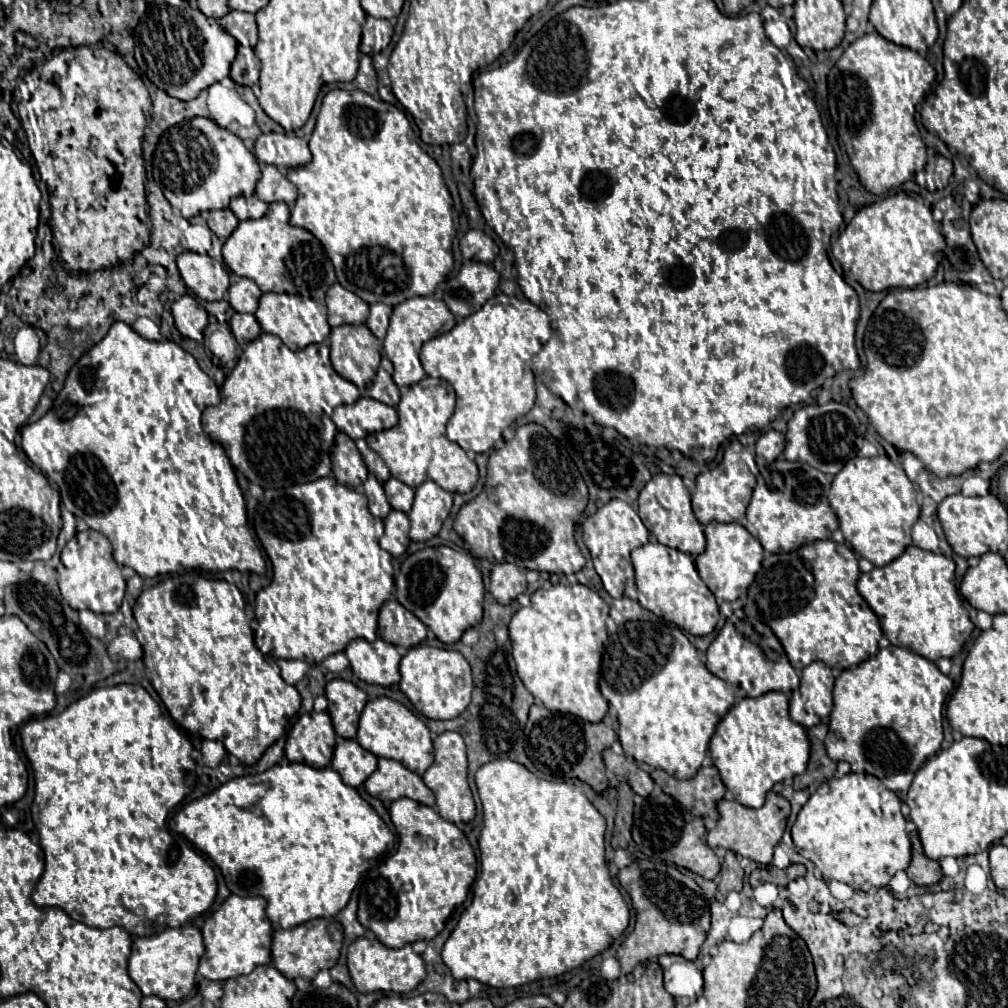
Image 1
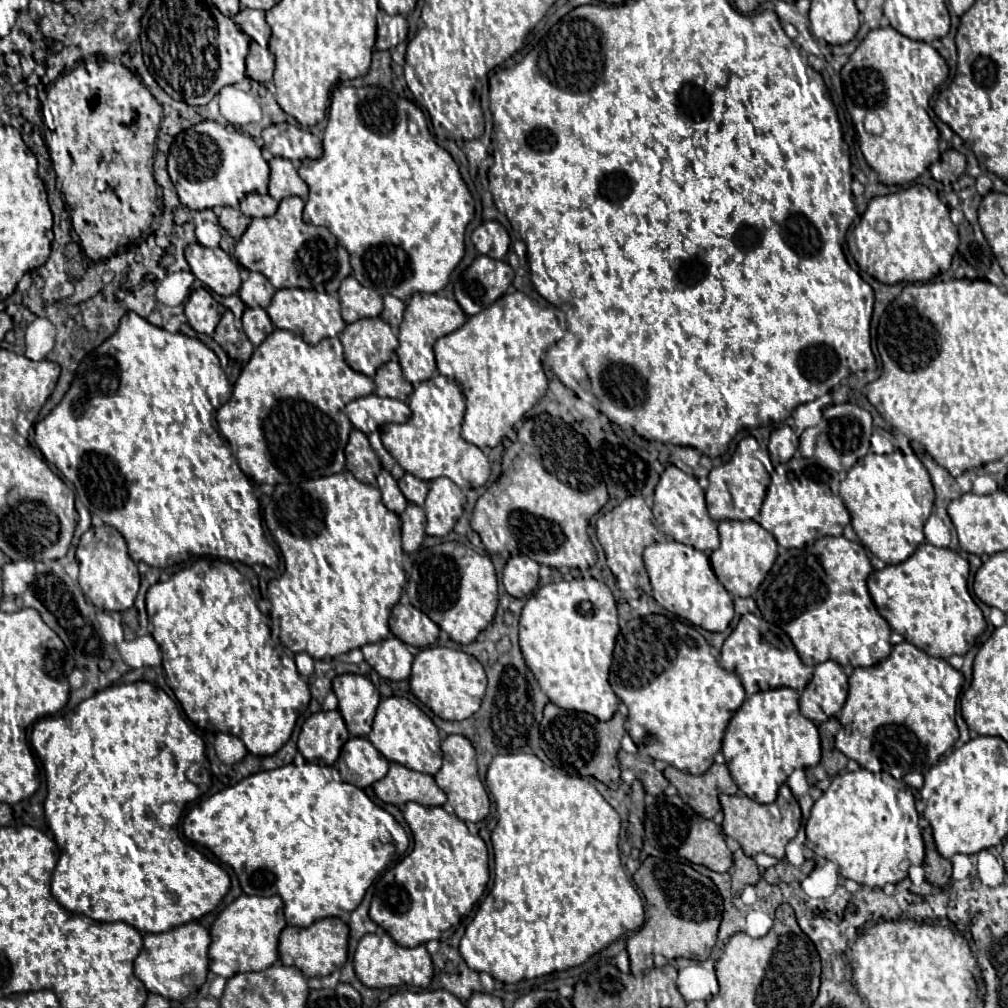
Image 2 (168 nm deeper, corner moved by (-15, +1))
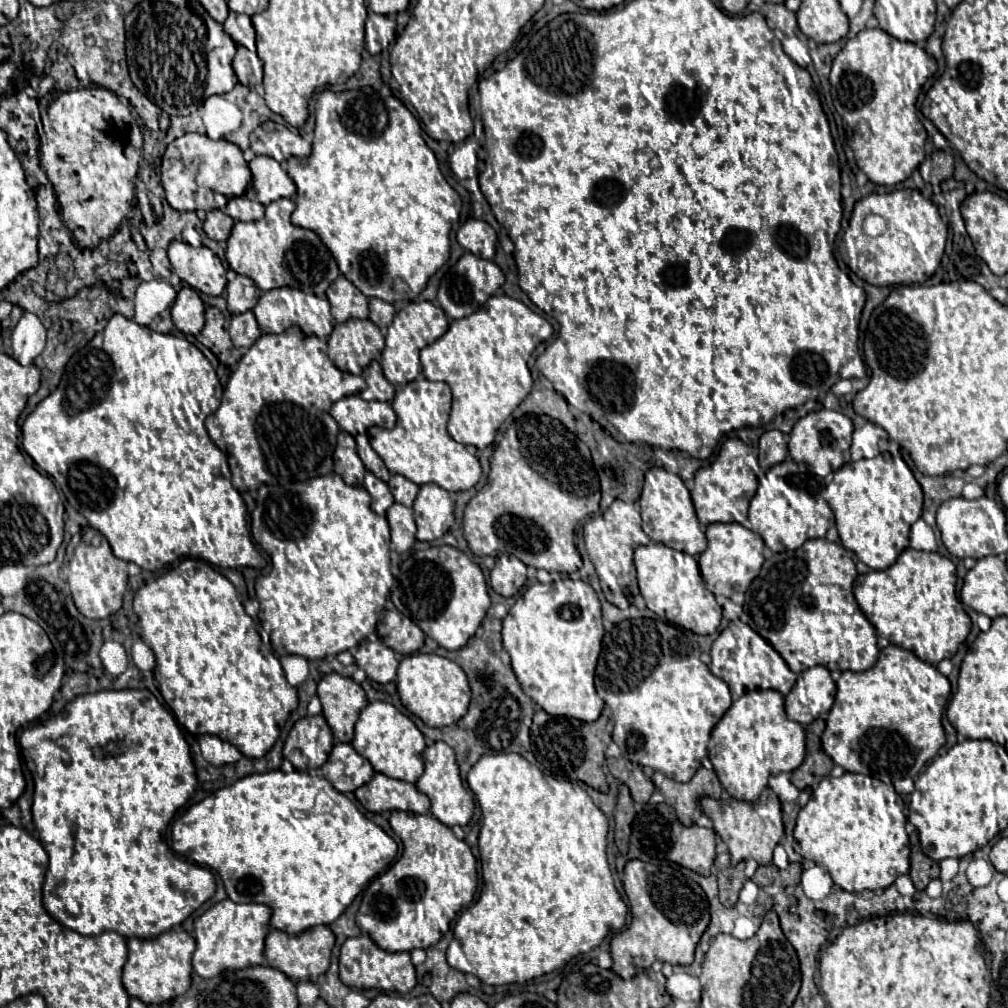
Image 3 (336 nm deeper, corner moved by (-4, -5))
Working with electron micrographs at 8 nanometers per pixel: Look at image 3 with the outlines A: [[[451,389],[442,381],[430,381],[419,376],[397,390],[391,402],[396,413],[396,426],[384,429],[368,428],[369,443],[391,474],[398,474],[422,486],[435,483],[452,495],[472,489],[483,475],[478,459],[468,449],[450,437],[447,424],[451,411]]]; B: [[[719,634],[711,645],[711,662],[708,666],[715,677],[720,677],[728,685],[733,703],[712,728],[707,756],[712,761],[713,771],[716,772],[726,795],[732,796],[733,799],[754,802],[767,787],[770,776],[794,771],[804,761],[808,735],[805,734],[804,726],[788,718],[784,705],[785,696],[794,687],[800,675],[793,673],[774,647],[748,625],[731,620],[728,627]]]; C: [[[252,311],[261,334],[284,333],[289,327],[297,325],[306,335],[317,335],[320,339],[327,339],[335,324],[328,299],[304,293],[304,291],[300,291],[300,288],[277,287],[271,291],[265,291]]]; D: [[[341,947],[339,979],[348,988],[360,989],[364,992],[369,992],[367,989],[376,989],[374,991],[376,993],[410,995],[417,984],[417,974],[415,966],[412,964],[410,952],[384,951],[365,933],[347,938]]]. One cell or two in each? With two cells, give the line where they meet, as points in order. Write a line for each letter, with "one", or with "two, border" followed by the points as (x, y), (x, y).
A: one
B: two, border (784, 696), (774, 688), (755, 688), (747, 689), (738, 698), (733, 700)
C: one
D: one

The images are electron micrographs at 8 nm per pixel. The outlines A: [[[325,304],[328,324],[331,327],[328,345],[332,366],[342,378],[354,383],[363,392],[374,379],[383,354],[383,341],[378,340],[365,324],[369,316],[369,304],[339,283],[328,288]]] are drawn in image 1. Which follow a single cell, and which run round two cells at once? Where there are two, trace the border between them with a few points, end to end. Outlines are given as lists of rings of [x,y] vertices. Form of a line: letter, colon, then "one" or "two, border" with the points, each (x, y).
A: two, border (364, 323), (344, 323), (331, 327)

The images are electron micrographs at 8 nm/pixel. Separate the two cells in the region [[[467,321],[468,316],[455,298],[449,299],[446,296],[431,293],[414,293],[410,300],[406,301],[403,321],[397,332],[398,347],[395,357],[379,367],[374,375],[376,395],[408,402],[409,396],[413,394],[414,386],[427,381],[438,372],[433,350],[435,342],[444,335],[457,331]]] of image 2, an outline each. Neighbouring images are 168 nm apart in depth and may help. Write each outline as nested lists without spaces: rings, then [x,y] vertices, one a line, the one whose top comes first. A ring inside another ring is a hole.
[[[414,293],[410,300],[406,301],[403,321],[397,332],[398,347],[395,357],[401,367],[403,377],[413,386],[417,386],[436,374],[438,369],[433,350],[435,342],[444,335],[457,331],[467,321],[468,316],[455,298],[449,299],[446,296],[431,293]]]
[[[396,357],[377,369],[374,375],[374,383],[375,393],[379,397],[399,399],[403,402],[408,402],[409,396],[413,394],[414,390],[413,384],[403,377]]]

